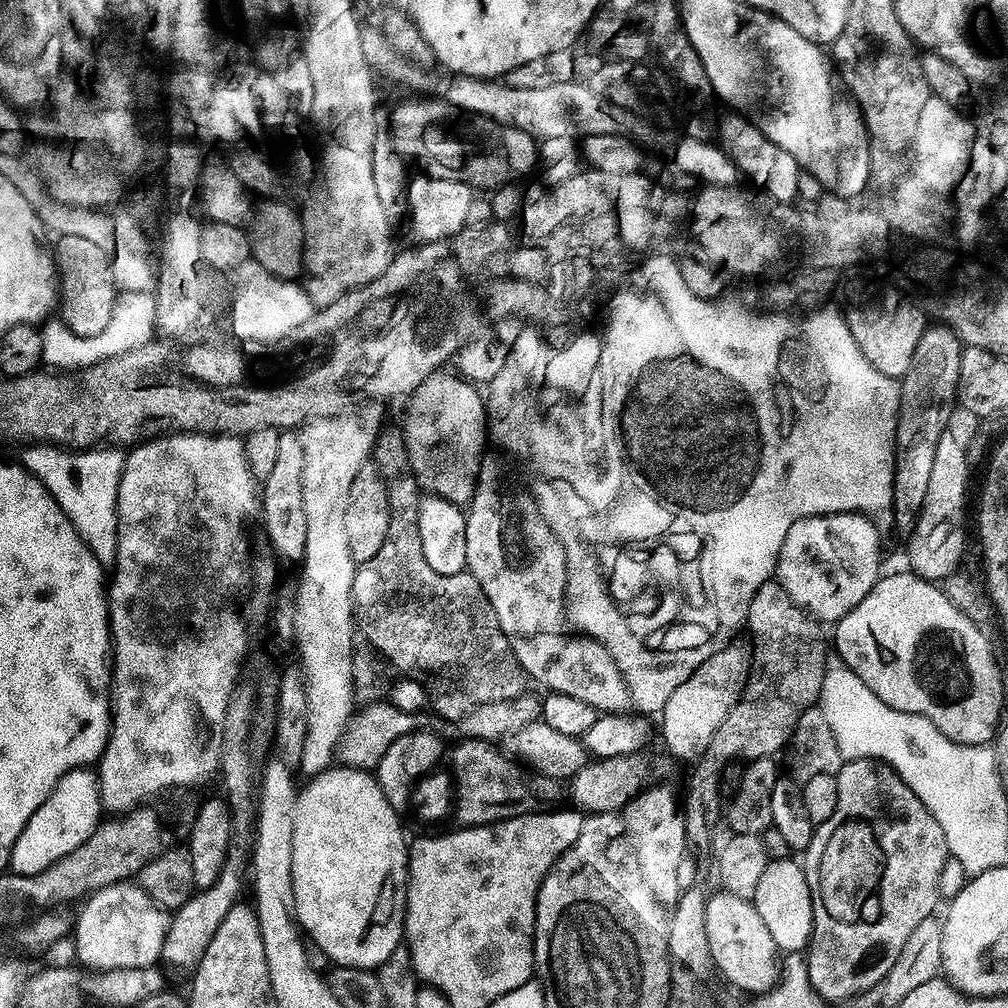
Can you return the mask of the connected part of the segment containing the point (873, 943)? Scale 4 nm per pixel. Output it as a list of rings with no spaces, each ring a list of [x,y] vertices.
[[[871,759],[844,760],[835,777],[838,782],[838,806],[834,806],[834,814],[830,814],[826,822],[815,825],[810,846],[802,854],[804,877],[812,899],[812,936],[806,949],[808,978],[823,1001],[831,1004],[840,1003],[860,992],[870,990],[890,970],[895,959],[898,958],[899,950],[917,925],[921,924],[922,919],[937,911],[936,903],[941,903],[942,900],[938,890],[938,878],[942,874],[942,866],[950,858],[946,846],[946,834],[942,834],[942,826],[938,826],[938,818],[934,818],[934,814],[930,814],[930,810],[922,806],[918,794],[914,794],[914,790],[910,790],[910,786],[902,782],[902,778],[890,765]]]

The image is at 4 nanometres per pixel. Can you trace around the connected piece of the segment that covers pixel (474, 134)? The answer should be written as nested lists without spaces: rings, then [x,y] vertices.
[[[435,98],[414,99],[410,104],[402,104],[393,110],[390,131],[398,154],[402,154],[409,165],[417,164],[423,175],[439,180],[457,180],[473,190],[495,190],[511,185],[512,176],[524,176],[535,166],[538,144],[525,132],[496,124],[485,116],[454,114],[451,106]]]

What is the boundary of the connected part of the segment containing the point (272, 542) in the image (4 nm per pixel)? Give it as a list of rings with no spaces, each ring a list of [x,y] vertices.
[[[295,431],[280,432],[278,458],[270,475],[262,482],[258,512],[264,515],[264,532],[273,553],[281,561],[301,561],[306,550],[306,506],[302,506],[302,444]]]

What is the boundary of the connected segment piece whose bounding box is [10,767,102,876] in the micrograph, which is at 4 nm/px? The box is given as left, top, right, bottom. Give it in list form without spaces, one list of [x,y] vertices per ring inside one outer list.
[[[90,768],[68,771],[55,786],[46,802],[39,807],[16,839],[10,857],[11,869],[20,876],[40,873],[58,857],[64,857],[99,827],[102,815],[99,775]]]

